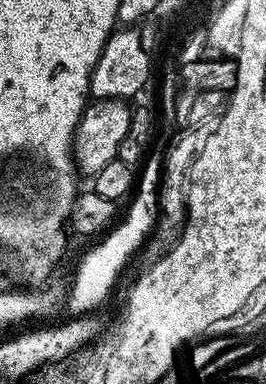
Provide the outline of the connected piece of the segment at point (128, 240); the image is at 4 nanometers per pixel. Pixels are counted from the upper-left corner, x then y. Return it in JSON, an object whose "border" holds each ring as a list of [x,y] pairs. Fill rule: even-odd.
{"border":[[[159,160],[158,162],[147,161],[143,162],[144,170],[141,173],[139,170],[134,196],[127,202],[127,204],[129,203],[128,210],[125,213],[123,210],[122,216],[116,224],[95,242],[97,245],[85,255],[84,262],[77,267],[76,274],[72,277],[72,294],[68,297],[69,314],[97,312],[101,308],[99,305],[111,295],[112,288],[115,287],[116,280],[119,279],[120,272],[124,269],[124,264],[139,251],[144,236],[148,232],[149,234],[153,232],[154,214],[158,209],[158,182],[162,177],[162,165]]]}

